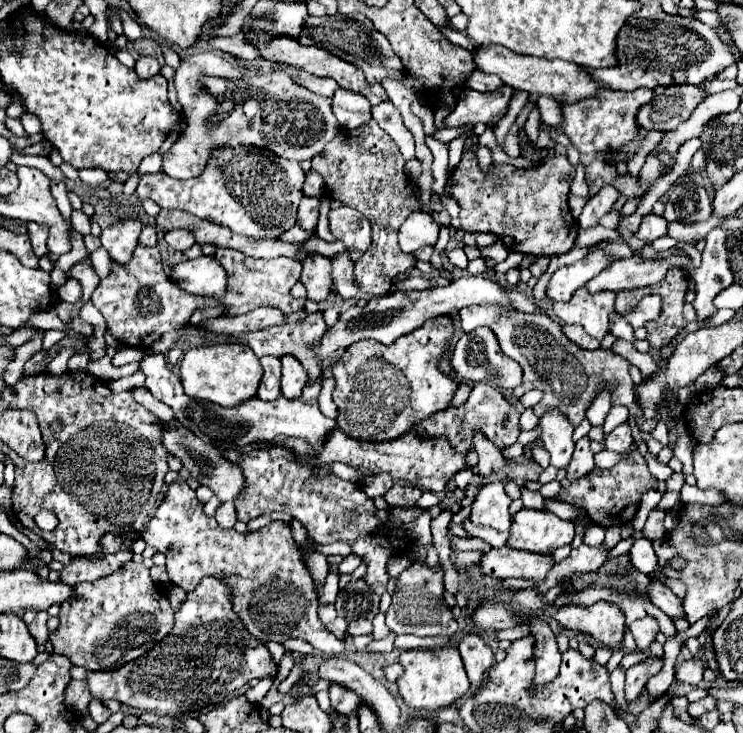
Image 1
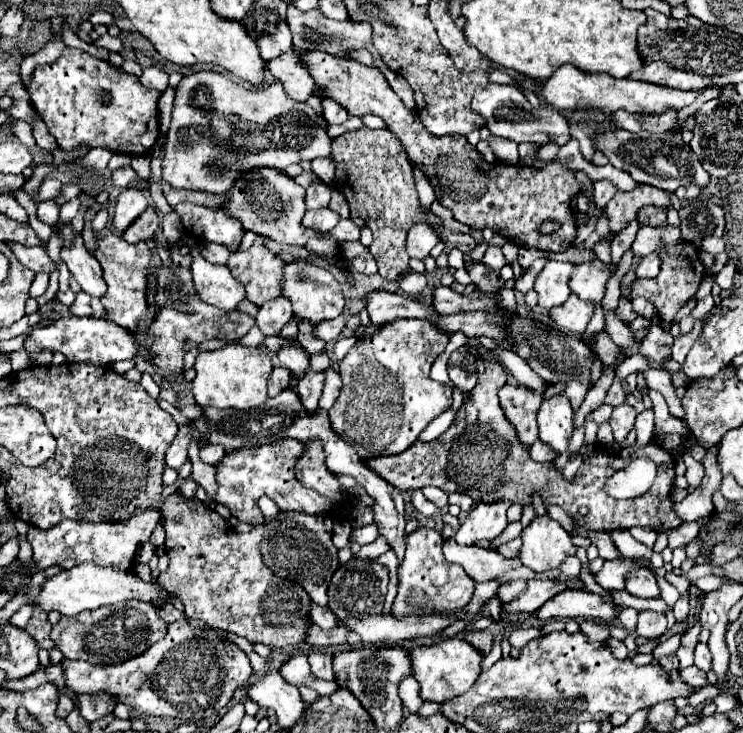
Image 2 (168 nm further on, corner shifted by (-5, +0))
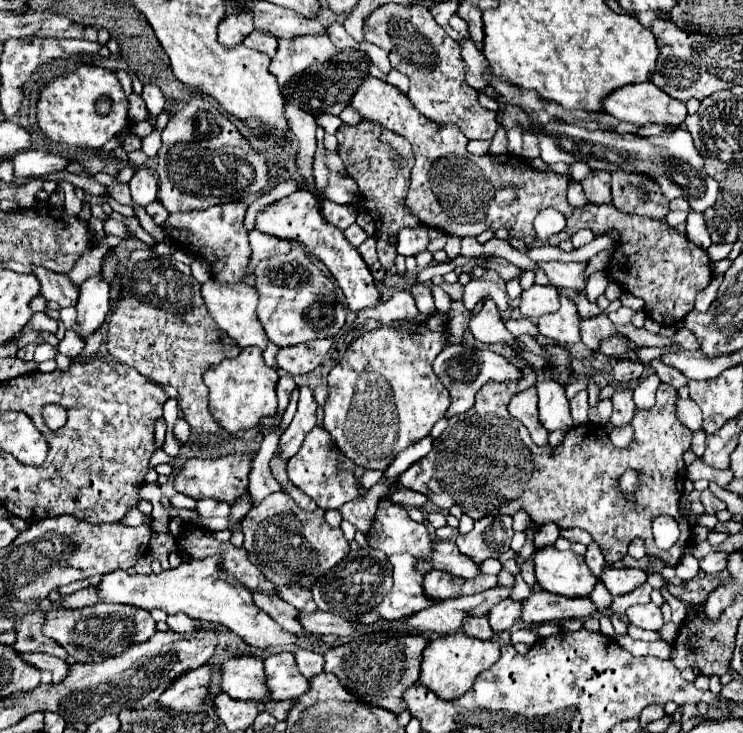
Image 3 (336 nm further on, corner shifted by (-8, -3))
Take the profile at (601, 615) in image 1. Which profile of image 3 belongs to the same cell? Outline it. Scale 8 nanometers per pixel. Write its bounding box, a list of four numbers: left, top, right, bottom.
[523,591,597,623]

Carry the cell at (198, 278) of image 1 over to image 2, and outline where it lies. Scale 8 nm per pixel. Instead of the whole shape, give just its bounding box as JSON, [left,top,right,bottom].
[186,238,244,310]

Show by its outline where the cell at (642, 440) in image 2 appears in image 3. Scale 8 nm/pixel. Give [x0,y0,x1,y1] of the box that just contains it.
[633,375,661,409]

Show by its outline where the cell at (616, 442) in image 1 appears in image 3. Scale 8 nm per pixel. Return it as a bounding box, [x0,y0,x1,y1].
[609,389,635,431]

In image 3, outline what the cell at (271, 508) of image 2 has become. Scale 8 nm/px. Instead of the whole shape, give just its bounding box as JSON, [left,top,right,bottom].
[248,387,299,506]

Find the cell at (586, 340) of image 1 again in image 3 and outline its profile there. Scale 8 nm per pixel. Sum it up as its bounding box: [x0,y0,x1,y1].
[613,359,643,383]

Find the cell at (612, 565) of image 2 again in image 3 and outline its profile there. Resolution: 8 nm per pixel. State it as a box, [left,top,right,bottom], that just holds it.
[585,543,609,577]

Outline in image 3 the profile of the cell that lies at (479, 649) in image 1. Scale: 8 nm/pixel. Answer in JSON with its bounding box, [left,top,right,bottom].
[463,617,493,641]

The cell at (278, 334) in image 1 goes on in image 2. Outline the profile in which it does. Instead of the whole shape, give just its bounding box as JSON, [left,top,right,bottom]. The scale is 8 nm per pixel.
[296,372,324,414]

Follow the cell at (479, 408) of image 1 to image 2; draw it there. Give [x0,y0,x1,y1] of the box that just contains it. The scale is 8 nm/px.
[498,384,542,446]

